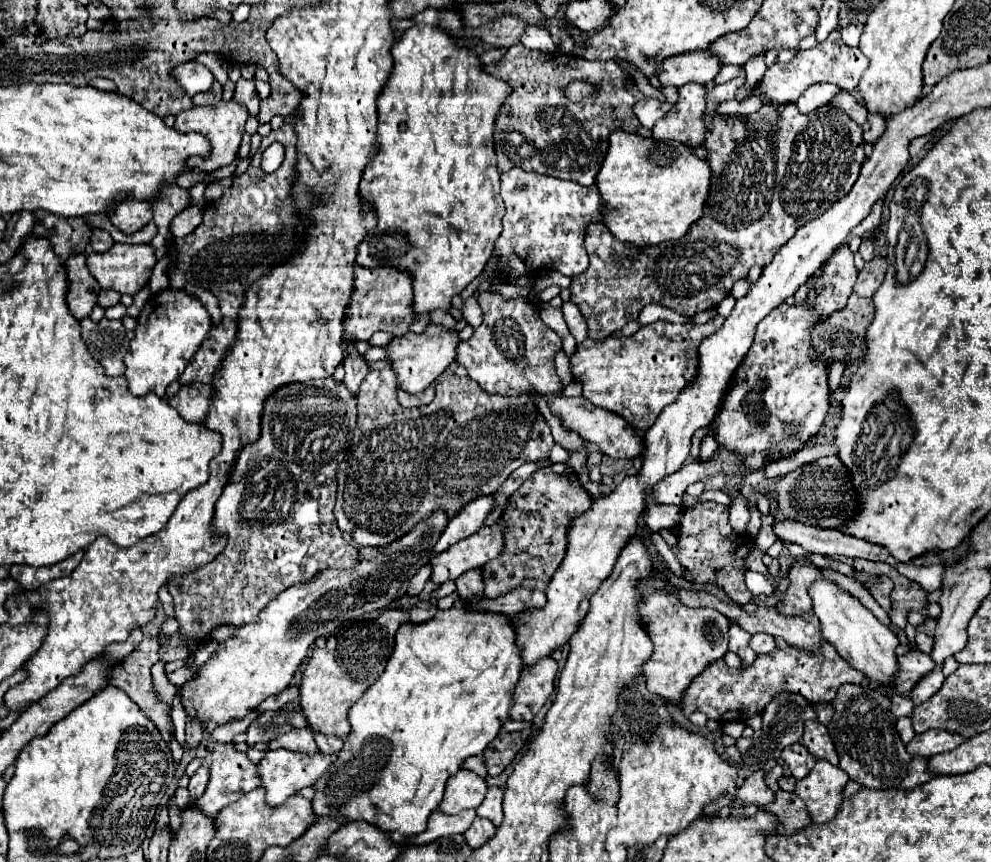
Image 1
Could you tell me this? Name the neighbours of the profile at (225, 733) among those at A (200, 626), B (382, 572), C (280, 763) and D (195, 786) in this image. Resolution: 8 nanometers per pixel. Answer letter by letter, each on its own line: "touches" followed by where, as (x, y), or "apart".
A: apart
B: touches (234, 720)
C: apart
D: apart

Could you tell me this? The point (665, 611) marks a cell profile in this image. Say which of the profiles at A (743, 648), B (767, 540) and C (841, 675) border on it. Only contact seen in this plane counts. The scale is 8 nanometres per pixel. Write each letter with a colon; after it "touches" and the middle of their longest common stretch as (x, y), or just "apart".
A: touches (728, 636)
B: apart
C: touches (696, 677)

